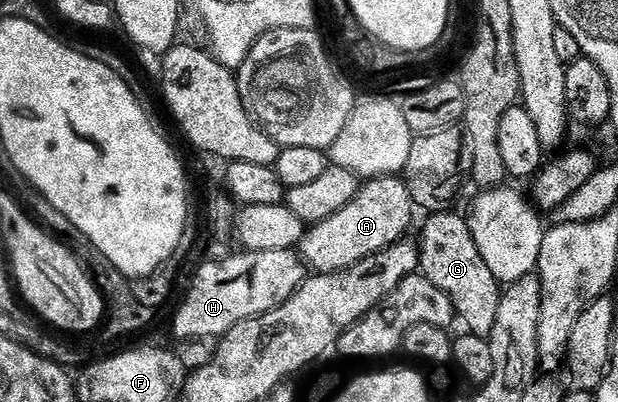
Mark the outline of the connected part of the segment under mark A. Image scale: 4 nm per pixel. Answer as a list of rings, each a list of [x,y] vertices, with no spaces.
[[[370,178],[361,188],[361,192],[354,197],[351,205],[343,205],[339,213],[327,217],[327,221],[310,226],[299,244],[299,254],[306,264],[314,272],[326,275],[332,271],[342,271],[383,249],[387,249],[392,243],[399,243],[406,238],[409,226],[413,223],[413,211],[415,204],[409,186],[405,184],[404,178]]]

